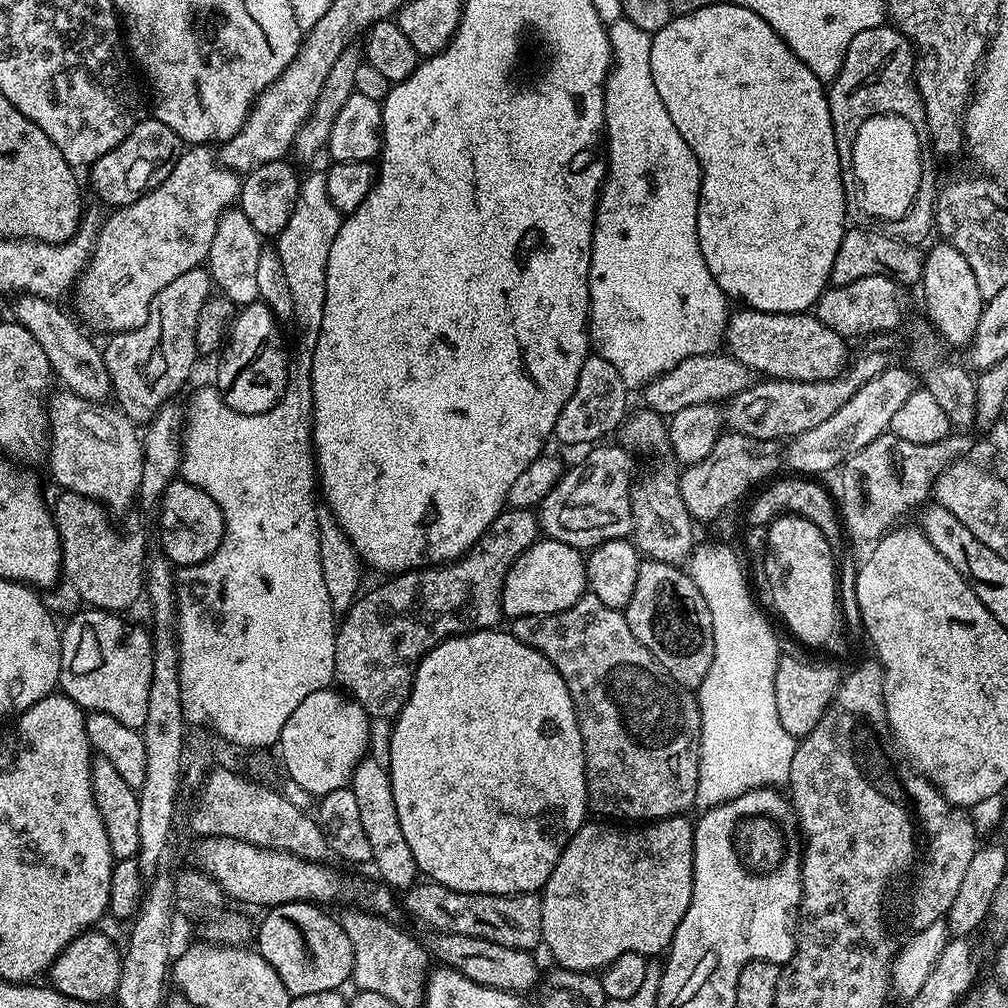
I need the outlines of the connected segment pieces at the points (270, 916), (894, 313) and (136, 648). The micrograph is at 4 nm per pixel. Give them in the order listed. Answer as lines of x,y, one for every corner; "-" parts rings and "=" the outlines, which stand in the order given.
295,900
269,907
265,912
268,913
260,929
254,932
254,948
278,970
278,978
282,978
282,986
286,986
289,996
334,992
351,981
354,952
350,940
339,921
327,916
323,907
309,904
307,900
=
863,276
858,282
829,286
820,295
814,305
814,315
830,330
840,336
868,336
871,332
888,332
900,323
905,323
904,315
908,312
908,296
905,285
887,276
=
80,610
71,617
72,620
68,625
63,625
60,633
60,683
58,685
59,691
63,695
70,697
79,708
85,709
88,712
101,712
102,714
110,714
110,718
114,718
118,722
122,722
126,726
135,728
137,730
143,729
146,722
146,706
150,698
150,682
152,681
152,650
153,637
143,632
136,624
127,624
124,621
125,617
120,614
113,614
103,610

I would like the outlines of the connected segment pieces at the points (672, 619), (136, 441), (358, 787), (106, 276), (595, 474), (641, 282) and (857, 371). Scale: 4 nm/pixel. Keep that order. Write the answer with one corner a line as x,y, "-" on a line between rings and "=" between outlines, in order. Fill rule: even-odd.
641,559
638,570
638,582
634,582
634,594
630,594
628,607
623,609
630,630
652,657
664,668
664,671
676,681
681,689
699,689
700,683
710,670
710,662
714,662
714,622
710,614
710,606
706,606
706,598
694,586
691,576
683,567
667,564
661,560
=
60,390
47,401
50,447
46,465
63,491
76,492
88,500
97,500
109,513
124,512
137,503
142,482
144,450
137,425
119,407
96,403
74,392
=
365,758
352,771
350,787
358,802
362,830
370,842
370,864
371,867
376,867
375,875
393,890
407,890
413,887
418,880
418,869
414,862
414,853
410,851
410,845
402,834
398,810
394,810
394,790
390,786
388,769
371,758
=
192,146
189,147
182,155
176,158
176,165
170,174
170,178
166,178
166,182
162,182
156,188
152,188
142,198
138,198
138,202
133,204
125,204
117,207
116,212
108,221
99,225
96,233
96,244
92,248
92,257
88,260
88,265
81,272
79,280
74,285
74,296
80,299
80,316
79,319
96,332
108,332
107,334
115,334
117,332
129,332
138,326
142,326
142,322
146,322
148,311
150,310
150,302
158,294
158,290
162,290
166,286
170,286
170,282
174,282
174,278
182,278
182,274
186,274
190,270
201,267
208,259
208,251
214,242
214,234
218,230
218,222
220,215
227,209
233,207
240,198
241,177
230,169
225,168
220,163
217,153
211,152
211,147
208,146
=
608,442
587,449
581,464
576,464
567,469
560,481
542,498
538,505
538,528
549,540
566,542
570,546
581,550
591,550
607,540
623,540
632,531
632,476
633,453
627,448
613,446
=
617,51
614,56
614,63
608,73
608,80
604,83
604,132
606,133
606,159
608,162
608,174
598,193
596,202
596,220
598,226
594,226
592,231
592,261
590,262
590,270
588,271
588,298
590,301
590,319
588,322
588,330
590,333
590,344
594,349
595,355
606,358
606,362
610,362
610,366
614,366
614,370
618,370
618,374
622,374
622,382
627,384
629,389
636,390
641,386
648,384
651,380
657,380
663,372
669,372
674,366
678,366
678,362
682,362
686,358
694,358
695,356
711,356
721,351
722,345
725,343
724,331
728,329
728,318
730,315
729,297
724,295
723,290
718,286
718,282
714,282
714,274
710,274
710,270
706,266
706,258
702,258
702,250
698,242
698,202
700,201
700,163
694,154
694,150
690,150
690,146
686,146
686,138
682,138
682,134
678,134
678,126
674,126
670,114
666,110
666,102
662,102
658,98
658,90
654,86
652,76
646,71
640,72
636,68
632,68
632,64
628,61
628,56
624,52
-
642,172
674,172
678,174
678,178
674,176
674,182
678,180
678,186
674,186
674,206
670,208
656,208
654,212
654,220
652,216
648,216
644,208
632,208
632,202
638,196
646,196
648,190
666,194
664,186
654,188
654,186
642,186
642,178
644,184
650,182
650,174
642,174
-
622,202
622,212
628,210
628,218
624,216
620,222
612,220
612,208
618,212
=
872,344
869,348
862,349
857,356
855,353
846,370
833,380
802,382
764,378
752,383
727,401
723,409
723,419
731,431
746,434
749,439
757,442
780,440
783,436
785,438
801,436
806,430
814,430
814,426
822,426
826,418
842,410
842,406
846,406
850,398
854,398
859,388
866,386
870,378
885,372
892,363
891,354
882,345

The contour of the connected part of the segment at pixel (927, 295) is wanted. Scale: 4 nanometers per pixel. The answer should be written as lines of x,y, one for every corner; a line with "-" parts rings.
939,243
932,249
927,249
924,261
922,285
924,284
924,308
928,311
926,319
936,329
939,339
945,345
967,346
971,344
972,336
978,330
978,318
982,318
986,297
978,290
978,278
974,278
970,262
962,258
954,245

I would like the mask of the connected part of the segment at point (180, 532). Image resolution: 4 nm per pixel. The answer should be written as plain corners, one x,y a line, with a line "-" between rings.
183,478
172,481
160,499
159,514
162,552
173,565
188,568
191,564
200,564
218,550
224,537
224,515
218,502
214,502
214,498
210,498
210,494
197,484
186,482

